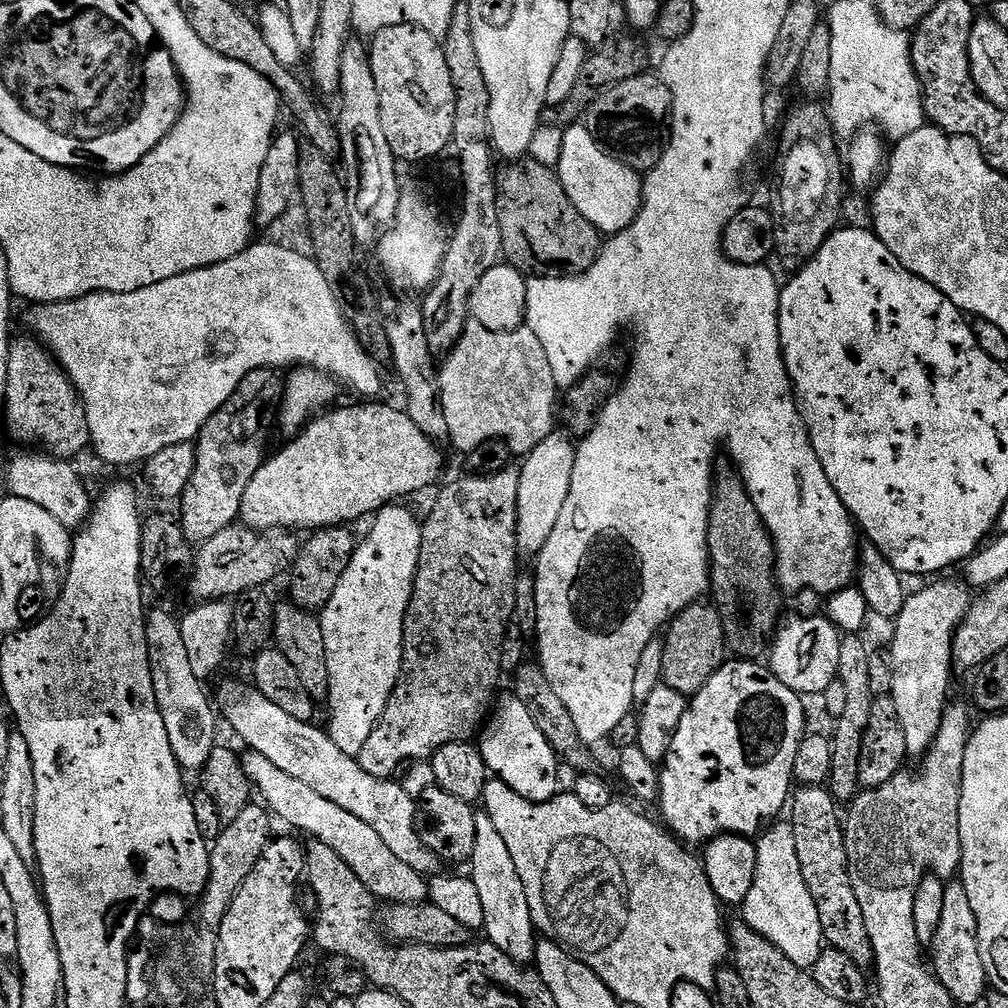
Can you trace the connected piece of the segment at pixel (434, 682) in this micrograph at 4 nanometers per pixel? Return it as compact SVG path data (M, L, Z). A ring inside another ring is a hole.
M509 466L500 472L489 474L464 474L461 480L448 484L436 496L428 517L423 517L420 533L422 534L422 546L420 547L420 561L416 567L416 577L412 583L412 597L408 603L408 613L404 619L404 657L400 667L400 677L392 691L390 702L386 702L386 710L382 718L374 726L370 738L362 746L359 754L360 765L366 774L372 774L379 780L389 779L392 771L403 760L407 762L424 762L433 756L442 746L450 746L454 742L463 740L471 741L481 731L486 720L486 713L490 708L490 701L497 695L496 683L502 677L500 666L500 647L504 635L508 632L510 621L515 610L515 582L518 575L516 560L516 523L518 522L518 482L520 481L519 467Z

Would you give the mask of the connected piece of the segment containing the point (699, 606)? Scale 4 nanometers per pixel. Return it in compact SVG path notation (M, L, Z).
M697 602L688 608L683 608L672 619L672 623L667 625L667 632L668 636L663 637L663 683L678 690L678 694L691 698L698 690L702 690L702 686L706 686L706 682L710 682L712 675L726 662L722 617L719 610L711 603Z

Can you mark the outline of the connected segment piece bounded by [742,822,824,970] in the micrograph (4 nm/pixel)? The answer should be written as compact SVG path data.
M773 823L756 844L754 886L750 886L750 894L744 899L742 920L786 954L794 966L810 970L818 962L824 944L822 922L818 922L818 906L810 890L806 890L806 878L802 878L792 825L780 823Z

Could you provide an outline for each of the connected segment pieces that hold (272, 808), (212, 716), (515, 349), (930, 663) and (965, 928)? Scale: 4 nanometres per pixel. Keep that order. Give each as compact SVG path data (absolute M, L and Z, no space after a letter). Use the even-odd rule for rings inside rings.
M245 751L242 767L253 789L261 796L259 799L277 821L285 820L290 827L301 828L308 838L330 846L330 850L334 850L334 854L338 854L338 858L342 858L342 862L346 862L346 866L350 866L350 870L358 874L366 890L370 890L377 901L387 902L389 905L422 904L429 899L429 881L421 873L406 866L402 858L396 857L390 851L390 846L386 846L386 842L382 842L382 838L378 838L378 834L370 826L366 826L366 822L362 822L362 818L346 814L342 806L334 806L334 802L329 802L310 786L298 782L298 778L278 770L278 766L274 766L274 762L267 758L262 758L262 754Z
M168 612L147 613L144 629L148 639L148 661L152 671L152 681L154 682L154 694L162 714L162 722L166 722L166 735L170 737L170 750L174 750L174 758L180 763L181 769L190 771L193 774L199 773L206 766L210 754L218 747L216 740L216 720L218 712L208 701L208 692L205 685L194 674L194 669L190 667L190 658L186 655L186 645L182 643L182 630L179 619Z
M469 323L462 338L443 360L438 372L442 410L446 414L448 440L461 454L470 453L491 440L501 440L513 457L523 458L557 427L558 389L554 370L550 370L542 342L534 338L527 326L515 328L513 332L491 332L486 326Z
M936 578L928 584L925 588L920 588L916 593L909 595L904 601L902 610L896 615L894 621L894 627L896 629L892 632L892 649L890 649L890 655L892 657L892 665L894 666L894 686L892 687L892 701L894 707L898 710L898 722L902 722L902 735L906 737L906 750L909 757L920 758L924 753L928 751L928 748L934 742L934 738L938 734L938 726L942 726L942 718L944 717L944 709L948 707L950 703L950 697L948 697L948 687L952 684L952 676L954 677L954 669L952 667L952 643L956 637L956 631L961 622L967 618L968 612L972 609L974 603L973 589L969 588L967 583L963 579L957 578L957 580L944 580L948 578Z
M959 882L949 883L945 887L942 922L938 922L938 934L936 941L930 945L930 952L930 964L936 979L942 982L942 986L946 986L957 1005L976 1004L979 1000L981 1003L985 999L990 985L986 970L982 966L974 910L970 910L970 898L966 898L966 890Z

